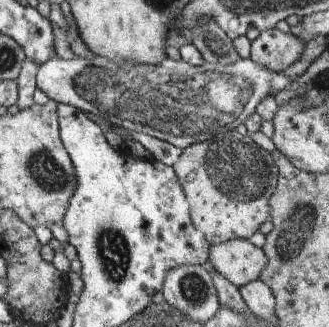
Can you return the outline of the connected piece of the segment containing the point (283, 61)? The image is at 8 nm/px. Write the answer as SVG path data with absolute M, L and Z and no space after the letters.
M277 28L262 31L251 42L250 58L267 67L269 71L283 73L297 59L307 53L306 44L293 34L285 33Z

